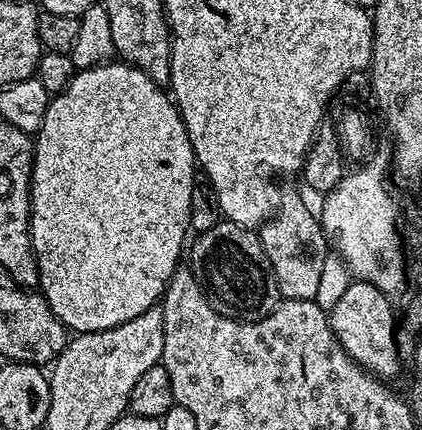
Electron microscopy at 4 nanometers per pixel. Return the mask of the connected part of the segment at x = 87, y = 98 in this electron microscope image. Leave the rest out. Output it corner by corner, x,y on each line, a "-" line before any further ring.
114,60
104,66
77,70
71,84
67,84
63,92
50,97
43,124
37,129
33,144
33,183
29,185
29,231
33,241
33,255
37,258
40,293
45,295
51,312
55,312
57,319
66,328
77,334
115,328
127,320
135,320
135,316
160,303
165,286
177,267
182,265
183,251
186,249
185,237
191,234
192,188
195,183
193,170
195,171
193,145
187,136
181,113
177,111
177,103
158,83
151,80
151,76
147,76
128,62

